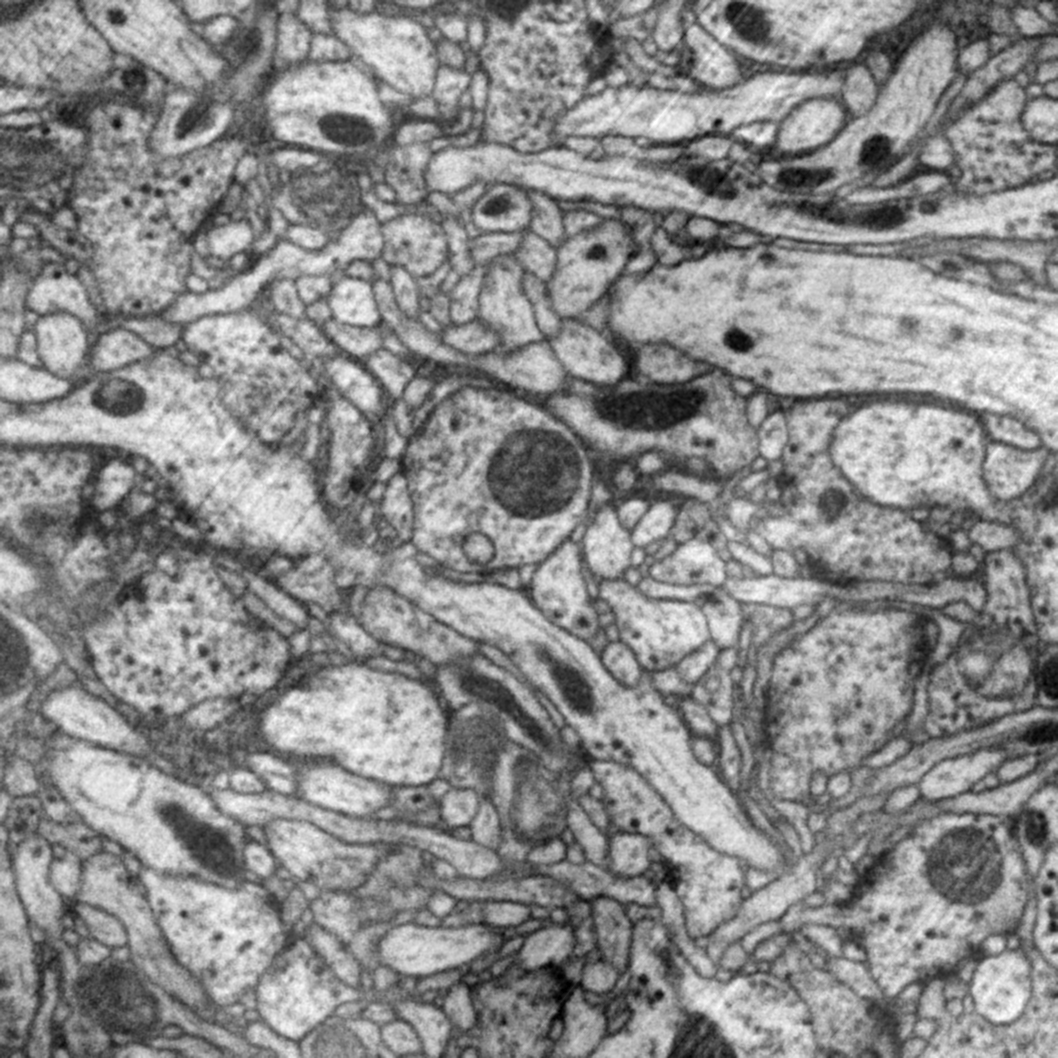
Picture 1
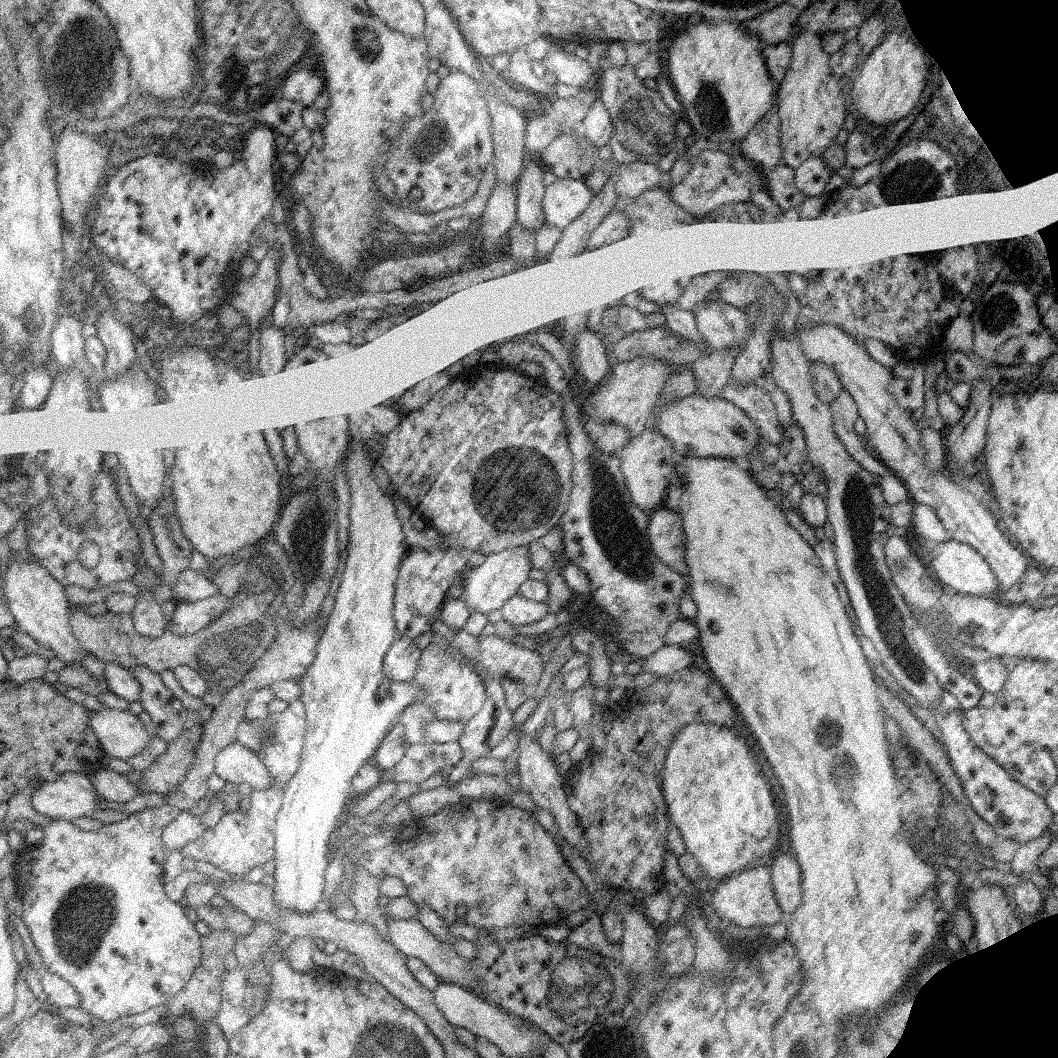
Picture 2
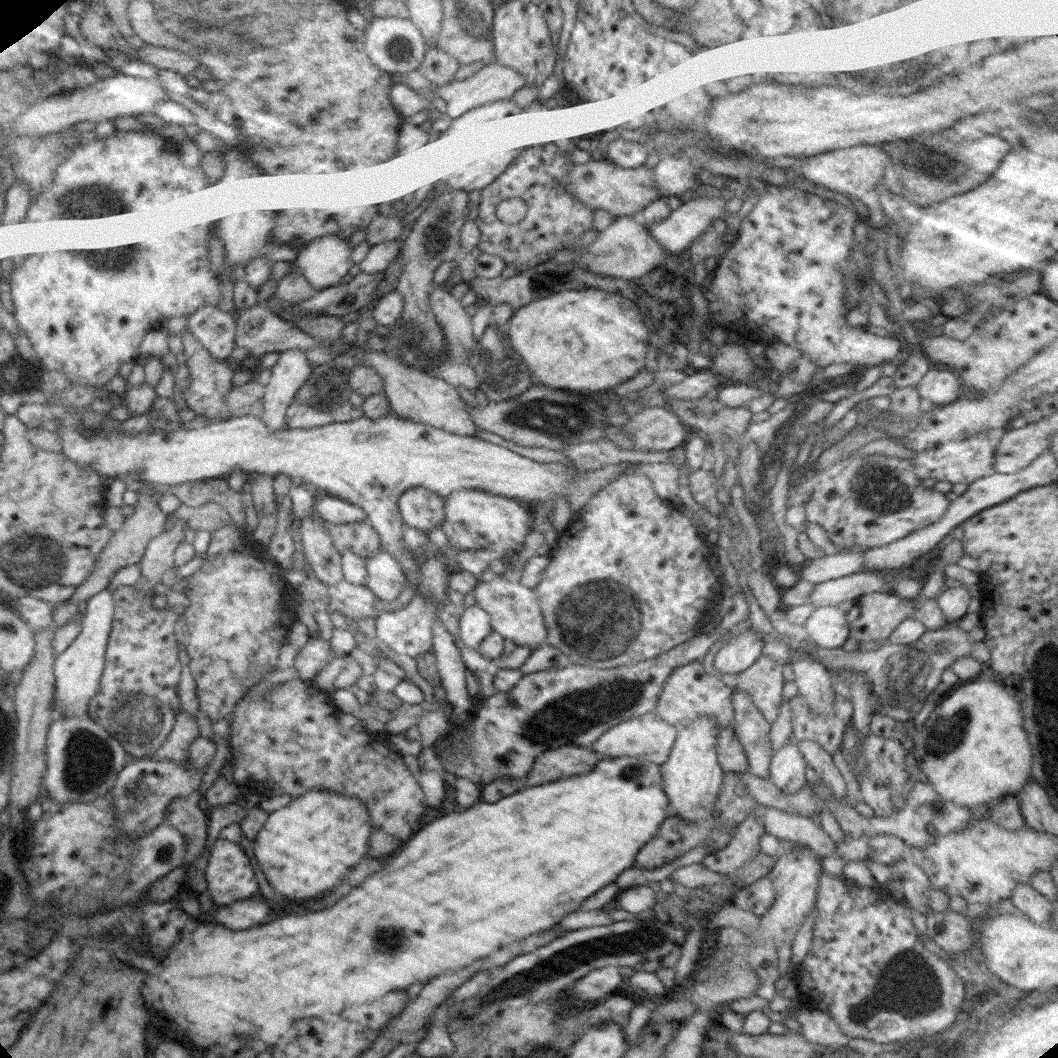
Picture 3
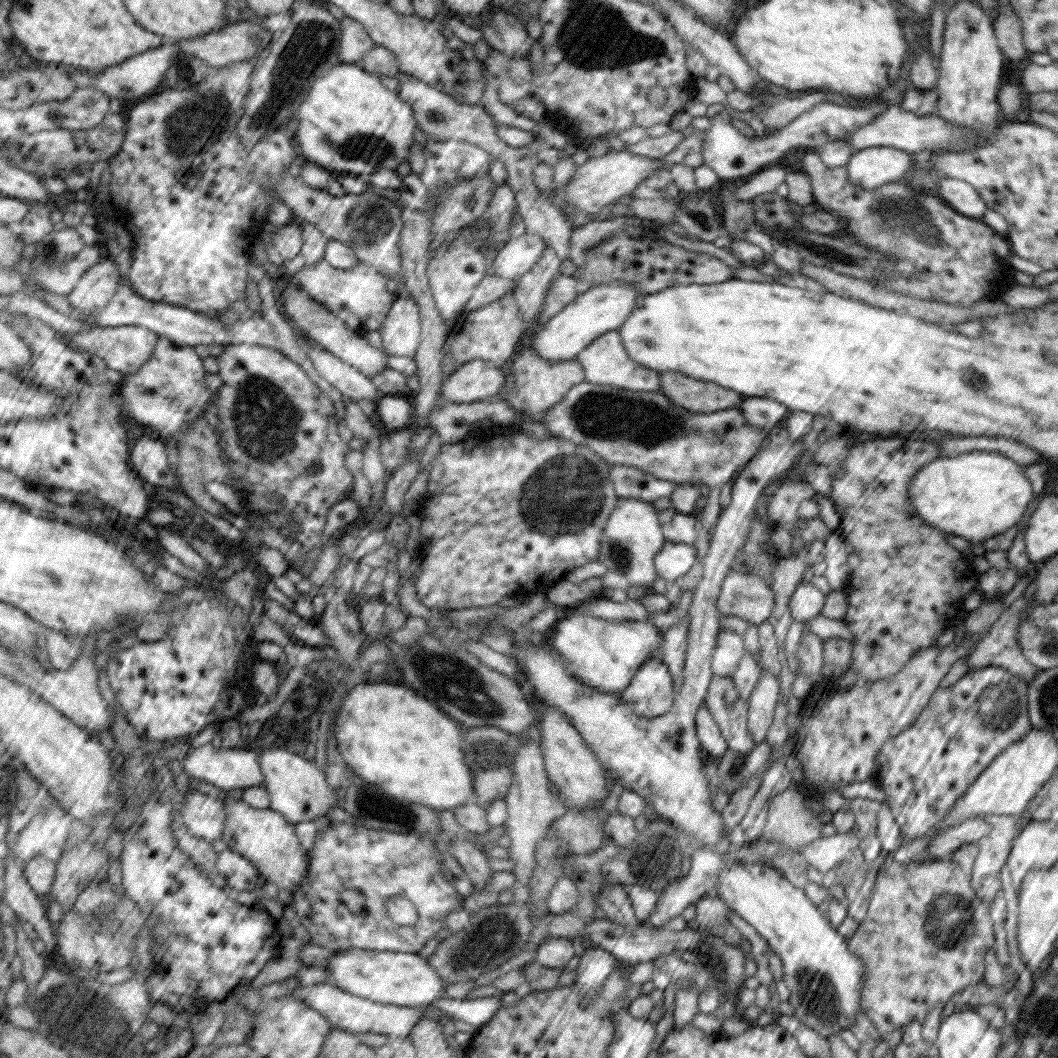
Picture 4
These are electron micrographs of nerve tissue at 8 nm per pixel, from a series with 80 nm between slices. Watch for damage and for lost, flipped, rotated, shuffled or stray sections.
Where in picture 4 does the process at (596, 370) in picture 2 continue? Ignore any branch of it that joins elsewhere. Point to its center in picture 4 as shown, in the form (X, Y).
(475, 381)

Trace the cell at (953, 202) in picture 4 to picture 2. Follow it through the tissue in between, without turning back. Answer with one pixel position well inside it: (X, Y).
(990, 673)

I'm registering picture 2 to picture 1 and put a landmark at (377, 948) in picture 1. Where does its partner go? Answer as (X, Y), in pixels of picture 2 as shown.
(25, 578)

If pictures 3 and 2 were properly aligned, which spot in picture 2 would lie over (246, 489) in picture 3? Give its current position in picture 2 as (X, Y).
(350, 827)

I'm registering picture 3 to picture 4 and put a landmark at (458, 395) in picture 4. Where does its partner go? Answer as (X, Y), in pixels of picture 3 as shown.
(748, 627)

